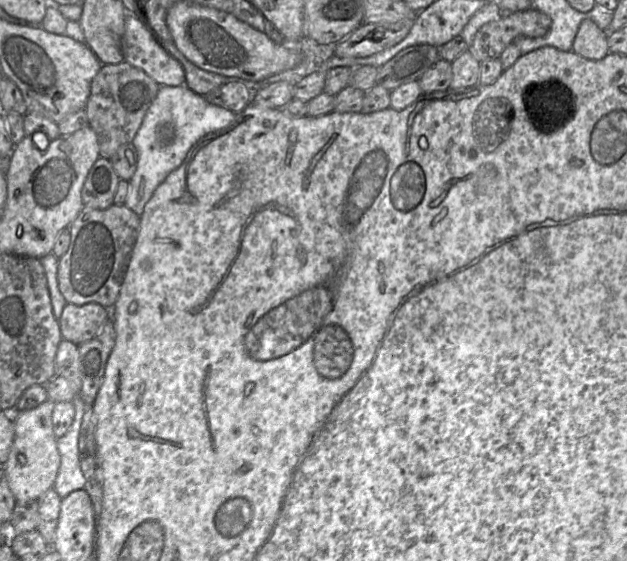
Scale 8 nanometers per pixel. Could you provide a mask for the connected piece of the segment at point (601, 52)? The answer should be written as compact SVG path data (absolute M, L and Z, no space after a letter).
M585 19L581 22L573 41L572 51L589 60L601 60L609 54L608 32Z

